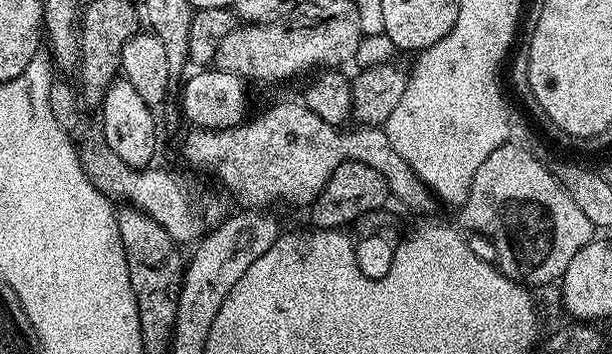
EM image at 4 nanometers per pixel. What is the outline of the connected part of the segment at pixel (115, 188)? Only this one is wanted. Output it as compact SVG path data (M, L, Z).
M97 143L96 146L81 144L78 152L86 175L94 183L94 187L98 187L98 191L105 193L113 202L141 209L143 213L150 215L150 219L154 219L154 223L162 223L170 239L177 243L200 241L206 233L204 224L212 220L215 222L221 216L218 202L212 201L203 209L192 198L191 191L174 174L167 173L164 169L156 169L157 167L134 169L122 163L122 159L118 159L118 155L114 155L114 151L110 151L110 147L103 143Z

